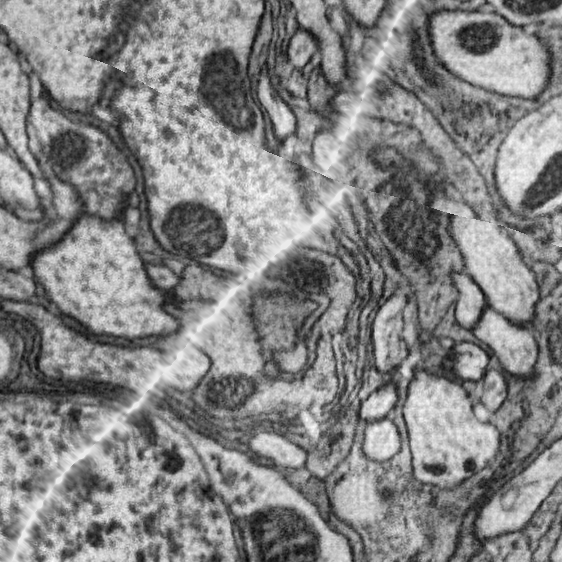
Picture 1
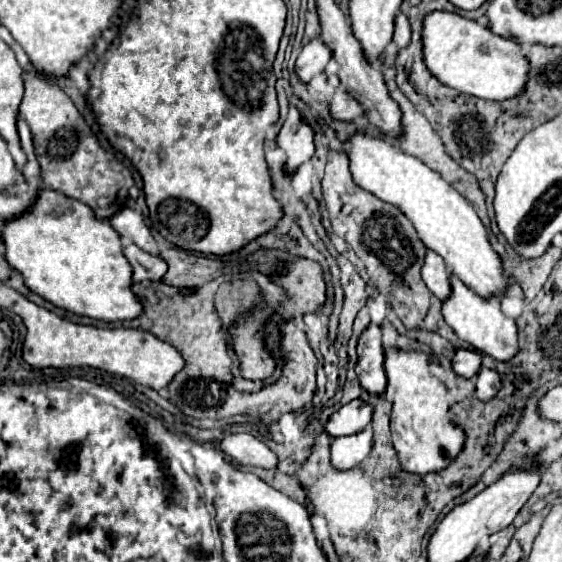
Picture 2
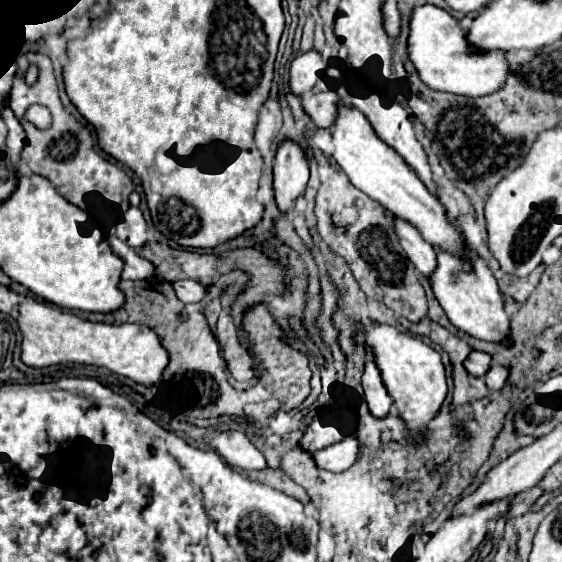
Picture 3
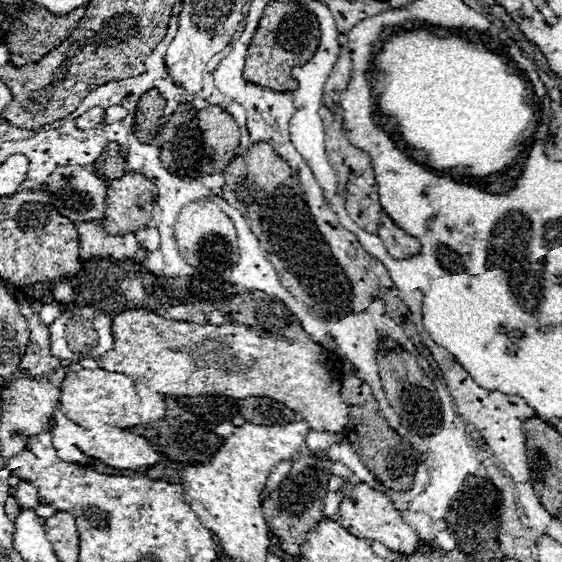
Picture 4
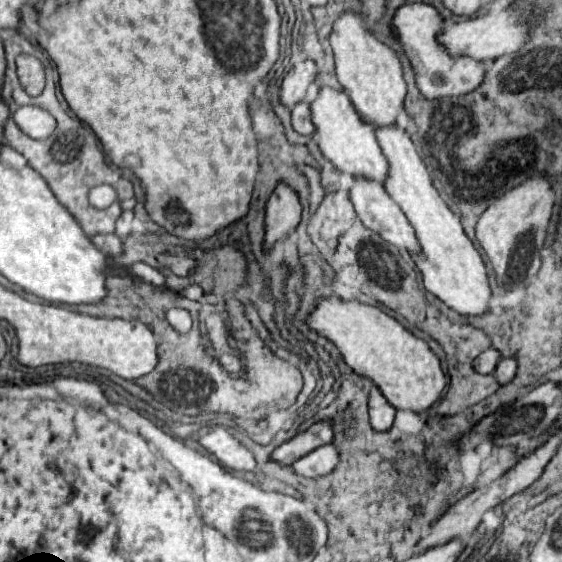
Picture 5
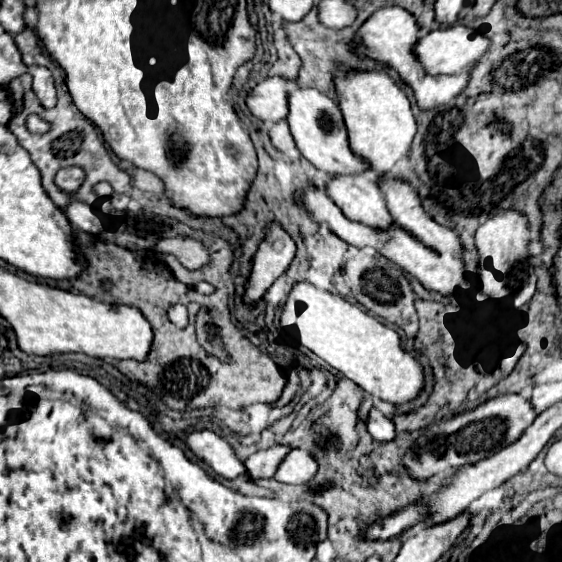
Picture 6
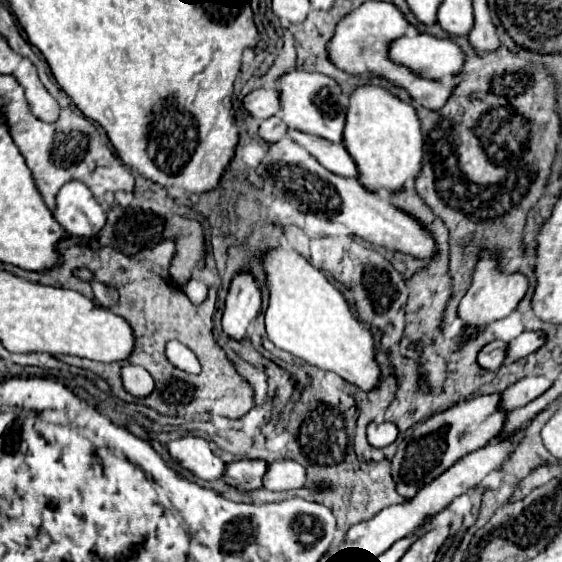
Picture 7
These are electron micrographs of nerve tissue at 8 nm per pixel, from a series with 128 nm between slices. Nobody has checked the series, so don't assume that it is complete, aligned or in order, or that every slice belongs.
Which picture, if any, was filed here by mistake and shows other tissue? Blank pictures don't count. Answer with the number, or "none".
4

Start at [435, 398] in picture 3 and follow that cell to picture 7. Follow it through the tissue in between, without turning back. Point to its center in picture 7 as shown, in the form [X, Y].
[304, 314]

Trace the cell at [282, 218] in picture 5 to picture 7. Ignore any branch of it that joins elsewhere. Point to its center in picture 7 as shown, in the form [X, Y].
[245, 301]

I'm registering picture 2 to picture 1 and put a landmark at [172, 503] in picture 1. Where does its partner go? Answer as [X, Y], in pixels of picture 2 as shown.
[155, 505]

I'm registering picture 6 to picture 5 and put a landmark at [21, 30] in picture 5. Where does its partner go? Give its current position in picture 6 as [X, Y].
[43, 41]

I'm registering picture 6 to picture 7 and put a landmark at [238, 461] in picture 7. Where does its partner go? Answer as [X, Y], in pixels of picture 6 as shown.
[238, 457]

